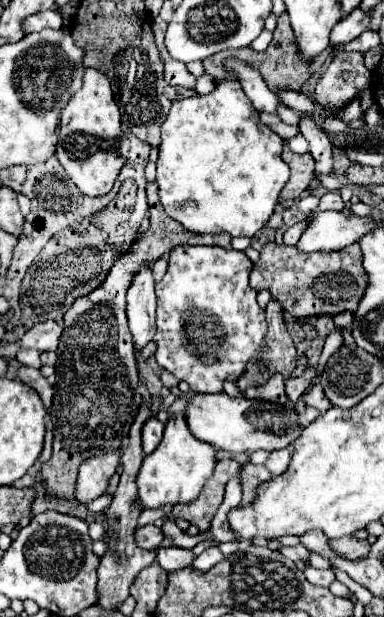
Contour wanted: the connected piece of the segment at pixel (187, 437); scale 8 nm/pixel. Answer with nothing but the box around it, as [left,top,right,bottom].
[136,411,216,509]

